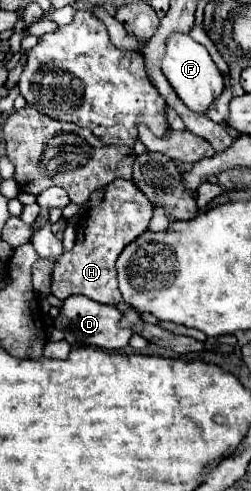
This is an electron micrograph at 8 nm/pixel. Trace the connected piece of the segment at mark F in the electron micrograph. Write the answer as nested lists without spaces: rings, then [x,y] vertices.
[[[175,33],[167,41],[167,51],[161,61],[161,69],[163,69],[165,77],[169,79],[169,83],[173,85],[179,99],[195,113],[205,115],[209,111],[209,107],[213,105],[213,101],[225,91],[225,79],[219,73],[219,69],[215,67],[209,51],[201,43],[193,41],[189,35]]]

